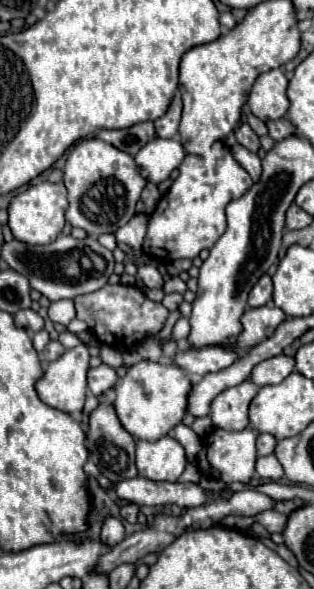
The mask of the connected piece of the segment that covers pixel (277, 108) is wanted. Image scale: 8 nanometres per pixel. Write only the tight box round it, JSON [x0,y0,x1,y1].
[246,68,289,122]

